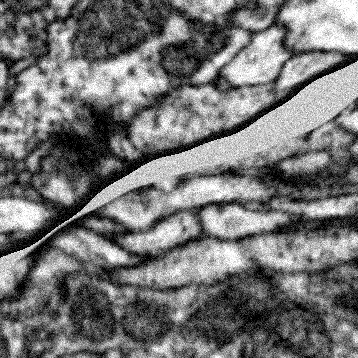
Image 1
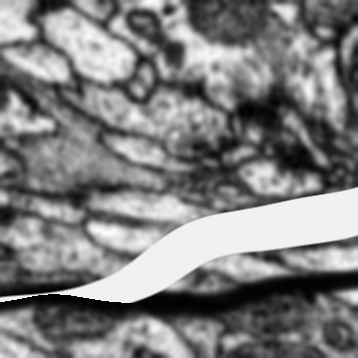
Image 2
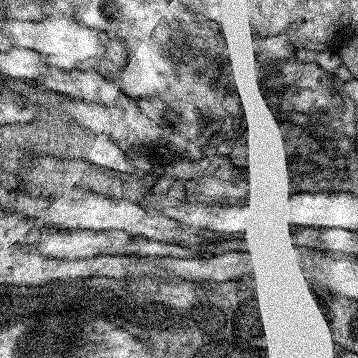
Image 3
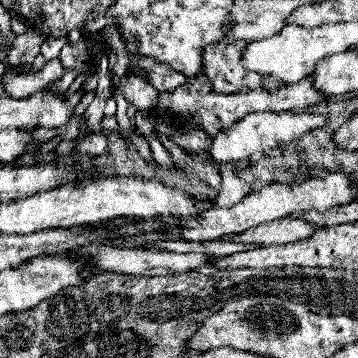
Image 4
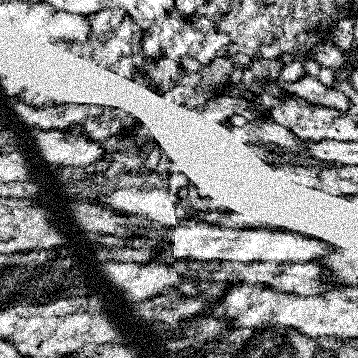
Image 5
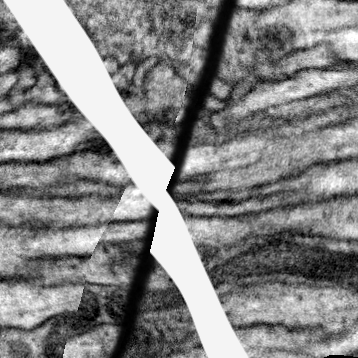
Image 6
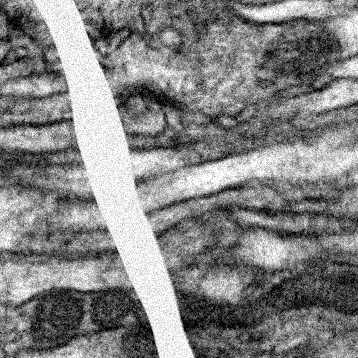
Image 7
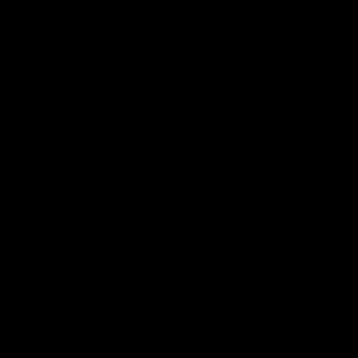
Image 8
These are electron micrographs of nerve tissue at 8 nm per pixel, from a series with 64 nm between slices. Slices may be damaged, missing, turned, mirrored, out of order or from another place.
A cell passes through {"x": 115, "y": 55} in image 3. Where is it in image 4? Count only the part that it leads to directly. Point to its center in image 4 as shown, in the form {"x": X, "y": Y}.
{"x": 223, "y": 68}

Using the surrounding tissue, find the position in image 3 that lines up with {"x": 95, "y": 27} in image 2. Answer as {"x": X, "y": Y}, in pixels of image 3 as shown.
{"x": 75, "y": 22}

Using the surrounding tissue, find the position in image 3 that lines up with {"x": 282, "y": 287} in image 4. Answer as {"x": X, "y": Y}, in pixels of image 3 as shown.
{"x": 41, "y": 305}

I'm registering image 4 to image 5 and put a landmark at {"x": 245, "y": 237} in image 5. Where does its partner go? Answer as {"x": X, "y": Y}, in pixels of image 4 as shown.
{"x": 86, "y": 196}

